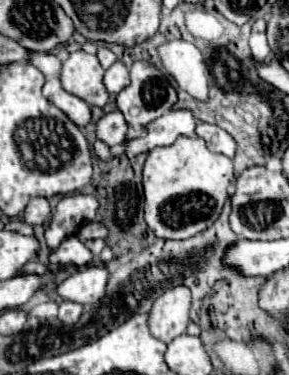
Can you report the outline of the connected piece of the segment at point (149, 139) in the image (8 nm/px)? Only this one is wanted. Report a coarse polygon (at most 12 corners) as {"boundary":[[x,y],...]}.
{"boundary":[[169,110],[153,120],[147,136],[127,142],[127,156],[193,138],[197,118]]}

